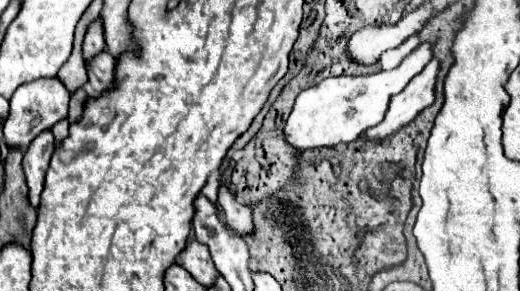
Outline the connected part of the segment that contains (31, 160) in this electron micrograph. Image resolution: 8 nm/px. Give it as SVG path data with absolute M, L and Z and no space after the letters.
M51 130L41 132L41 136L37 136L37 140L33 140L33 144L29 144L29 148L23 156L23 172L27 178L27 186L29 186L29 202L35 208L39 204L39 194L43 190L43 180L45 180L45 172L49 168L53 148L55 148L53 132Z

